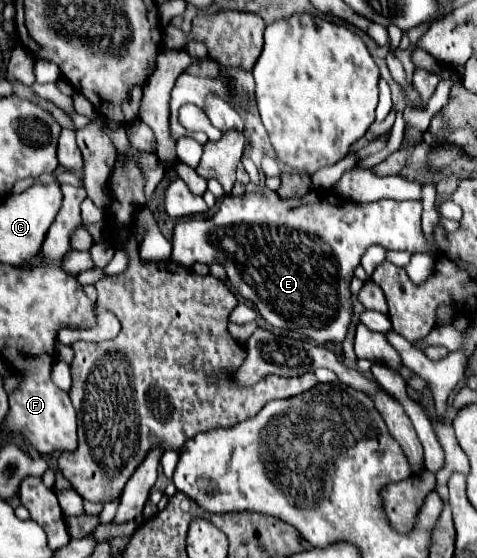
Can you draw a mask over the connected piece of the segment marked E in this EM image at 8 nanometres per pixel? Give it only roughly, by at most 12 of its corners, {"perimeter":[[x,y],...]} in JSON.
{"perimeter":[[227,196],[173,228],[273,326],[343,342],[367,246],[429,254],[421,204]]}

